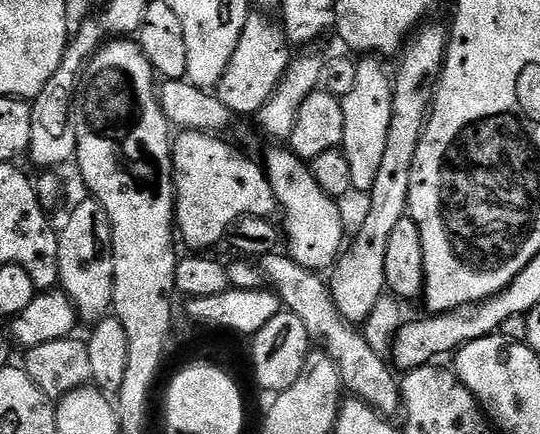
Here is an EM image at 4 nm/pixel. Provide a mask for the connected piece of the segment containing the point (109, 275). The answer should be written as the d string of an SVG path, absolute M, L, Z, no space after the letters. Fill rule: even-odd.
M86 198L71 212L71 217L58 229L57 266L62 291L75 303L80 321L94 322L112 311L113 298L113 230L105 206L93 198Z

